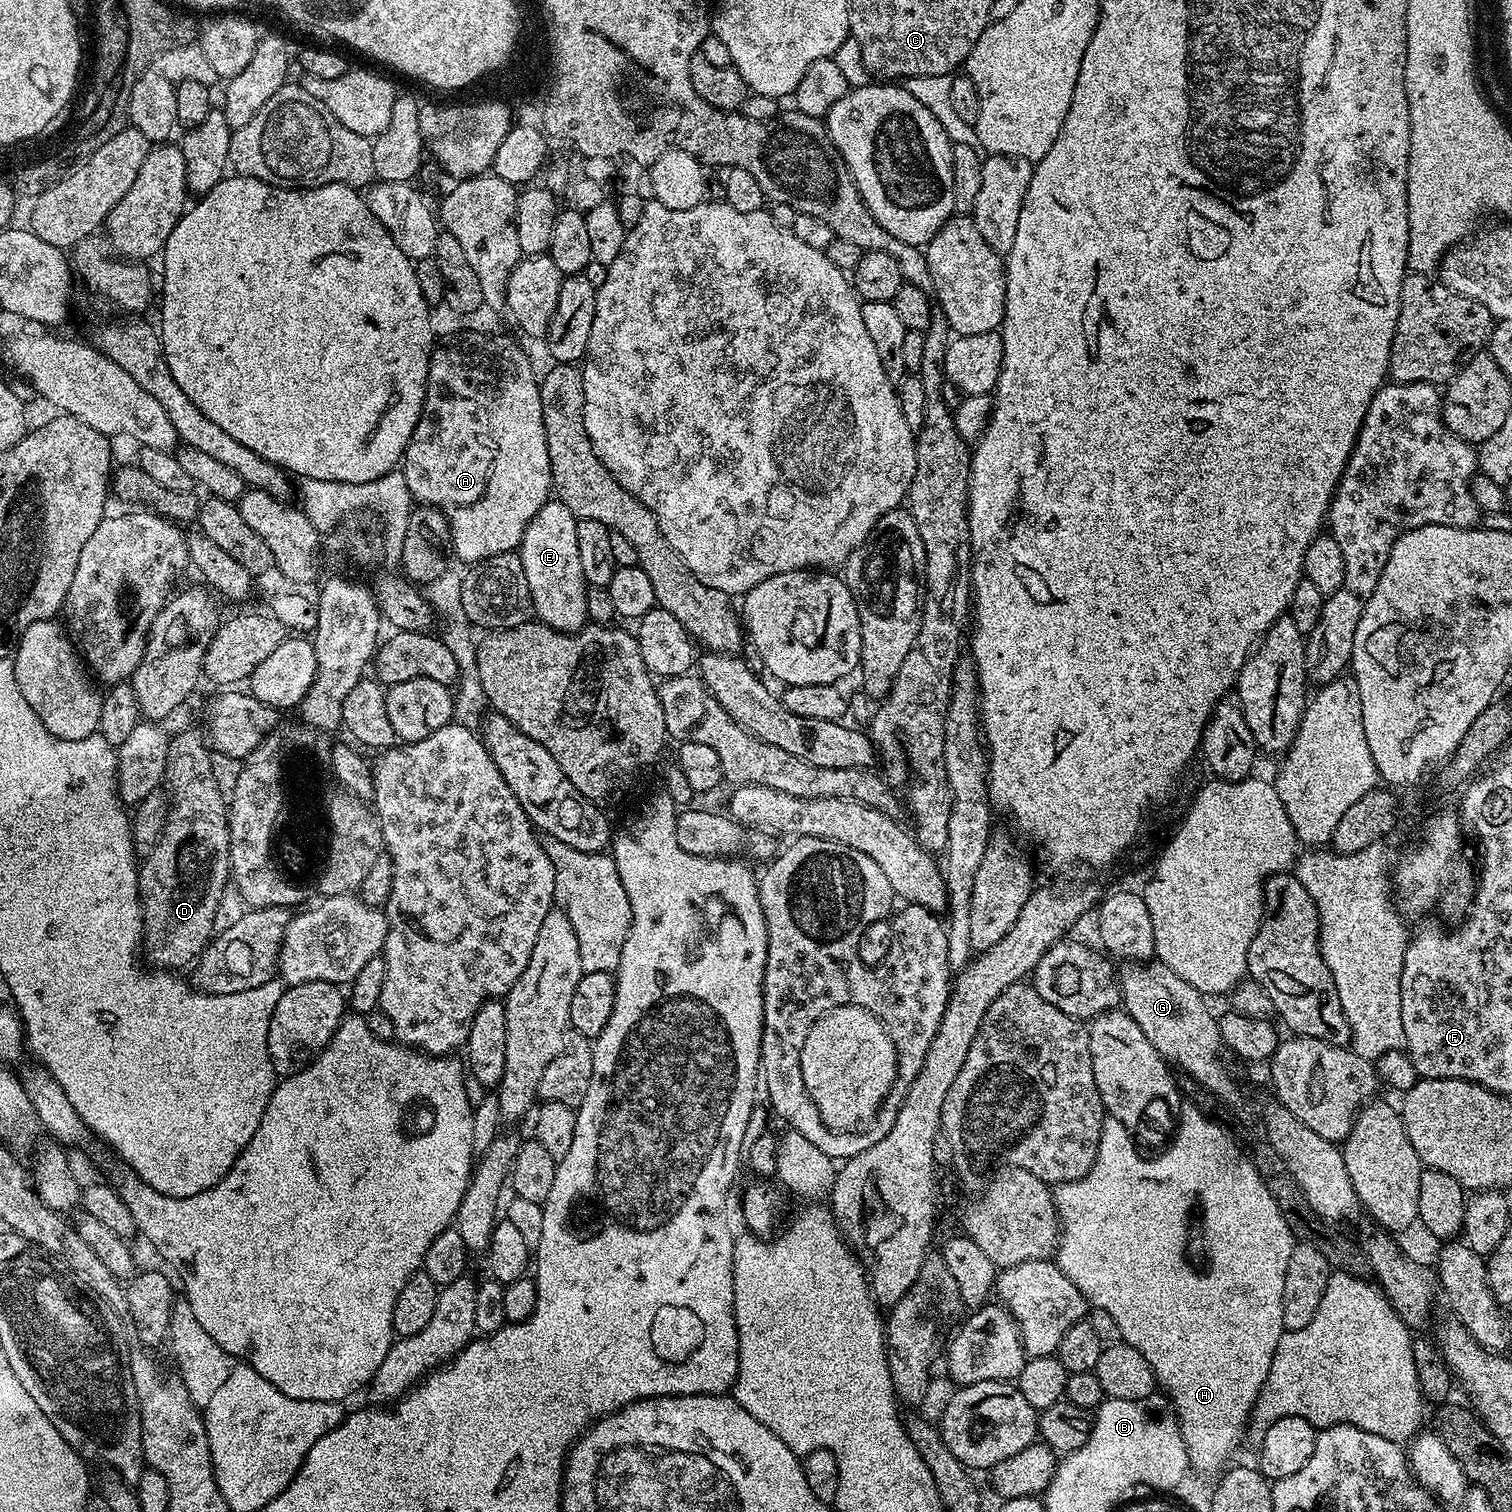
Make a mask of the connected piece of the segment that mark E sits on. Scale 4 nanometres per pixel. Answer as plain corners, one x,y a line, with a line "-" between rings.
550,498
538,510
538,514
530,518
518,549
520,561
526,570
526,582
530,586
535,615
543,623
566,633
577,632
590,620
590,588
578,558
576,521
576,516
561,500

